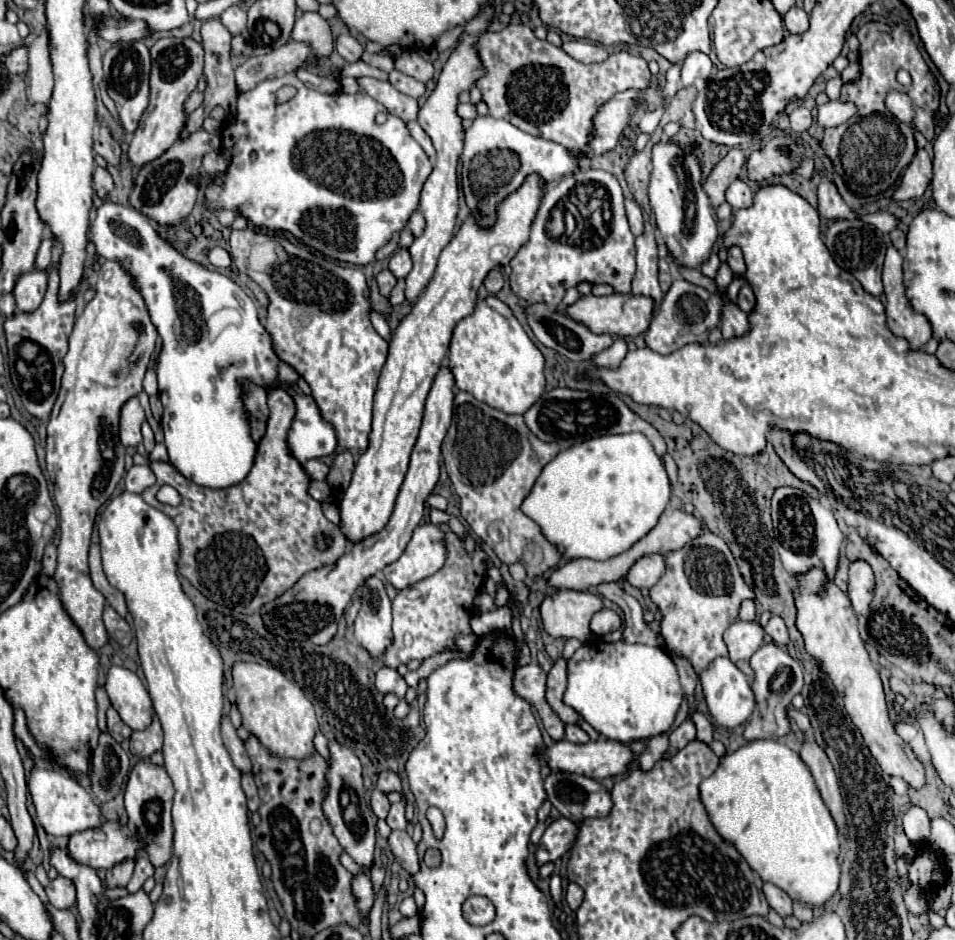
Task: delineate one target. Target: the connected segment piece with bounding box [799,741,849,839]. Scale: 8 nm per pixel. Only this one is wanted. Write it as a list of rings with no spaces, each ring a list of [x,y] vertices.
[[[805,741],[799,755],[801,755],[803,763],[809,767],[811,775],[817,783],[817,789],[821,793],[821,799],[827,805],[831,817],[835,819],[839,835],[847,839],[849,831],[847,831],[845,813],[843,813],[843,799],[839,793],[839,785],[837,785],[837,777],[833,773],[833,767],[829,765],[829,759],[825,757],[825,753],[821,753],[821,747],[815,745],[813,741]]]

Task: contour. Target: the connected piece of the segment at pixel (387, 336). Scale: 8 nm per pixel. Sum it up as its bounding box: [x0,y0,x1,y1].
[371,311,391,341]

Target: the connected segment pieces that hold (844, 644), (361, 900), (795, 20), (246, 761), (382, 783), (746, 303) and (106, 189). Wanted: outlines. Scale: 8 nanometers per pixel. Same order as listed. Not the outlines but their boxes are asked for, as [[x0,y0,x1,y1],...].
[[795,569,925,789],[353,875,375,923],[783,7,809,33],[221,717,251,773],[377,771,401,793],[737,283,755,315],[93,167,113,199]]

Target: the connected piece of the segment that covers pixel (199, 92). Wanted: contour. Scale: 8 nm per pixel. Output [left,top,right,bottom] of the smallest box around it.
[183,81,205,115]

